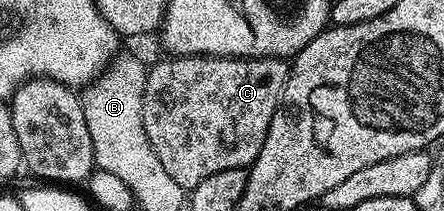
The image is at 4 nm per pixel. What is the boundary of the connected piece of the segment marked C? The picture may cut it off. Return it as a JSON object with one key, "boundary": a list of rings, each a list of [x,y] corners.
{"boundary":[[[169,56],[164,60],[166,62],[157,62],[154,66],[148,67],[146,86],[143,92],[143,126],[155,154],[159,156],[163,167],[167,168],[172,180],[181,185],[184,191],[192,192],[199,184],[203,184],[203,180],[207,180],[207,176],[215,176],[215,172],[227,172],[227,168],[245,170],[252,166],[253,161],[263,148],[263,140],[267,140],[271,120],[275,116],[278,106],[281,105],[281,97],[289,79],[290,63],[284,58],[219,58],[216,56]]]}

